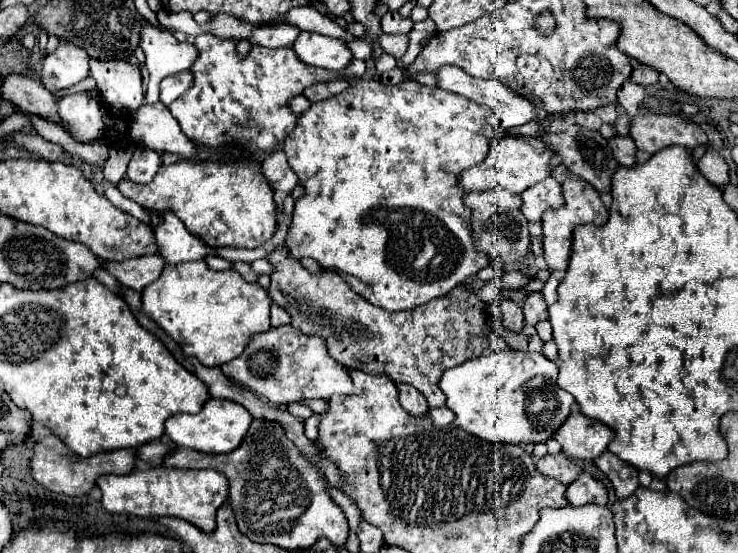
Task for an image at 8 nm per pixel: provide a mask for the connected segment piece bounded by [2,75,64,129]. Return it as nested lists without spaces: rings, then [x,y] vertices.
[[[8,75],[2,83],[2,99],[12,101],[22,111],[52,121],[64,129],[60,117],[56,117],[56,97],[44,89],[44,85],[32,77]]]

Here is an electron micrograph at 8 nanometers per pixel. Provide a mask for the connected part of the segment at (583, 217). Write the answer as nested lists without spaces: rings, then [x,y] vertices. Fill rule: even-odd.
[[[568,177],[562,183],[562,195],[564,195],[566,203],[560,209],[550,209],[548,213],[542,215],[544,259],[546,259],[546,265],[550,271],[558,271],[558,269],[568,267],[568,261],[572,255],[572,231],[576,225],[584,225],[584,223],[604,225],[604,221],[608,221],[608,209],[604,207],[598,191],[590,183],[586,183],[584,179]]]

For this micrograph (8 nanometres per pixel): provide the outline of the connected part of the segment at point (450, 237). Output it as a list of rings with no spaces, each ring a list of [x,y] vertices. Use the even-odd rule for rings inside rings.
[[[358,79],[354,81],[346,91],[328,97],[324,101],[318,101],[310,105],[308,111],[304,111],[298,117],[296,129],[288,133],[282,149],[288,155],[288,163],[298,175],[300,185],[304,187],[304,195],[294,201],[294,211],[292,211],[292,223],[288,227],[288,235],[282,243],[284,249],[288,249],[288,255],[292,259],[302,259],[302,257],[312,257],[322,265],[322,269],[352,275],[360,279],[368,289],[372,291],[372,303],[386,309],[386,311],[404,311],[404,309],[414,309],[418,305],[428,303],[430,299],[444,297],[448,291],[454,287],[462,285],[466,279],[474,277],[480,269],[488,265],[488,257],[480,251],[474,249],[472,241],[472,209],[464,205],[464,191],[460,191],[458,179],[460,173],[476,163],[482,161],[482,157],[488,153],[490,143],[496,139],[496,127],[488,121],[488,111],[466,97],[460,97],[456,93],[448,93],[440,87],[426,87],[416,81],[402,81],[398,85],[382,85],[378,81],[364,81]]]

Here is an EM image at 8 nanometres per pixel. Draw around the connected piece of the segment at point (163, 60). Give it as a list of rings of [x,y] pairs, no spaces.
[[[146,21],[142,23],[140,47],[146,53],[146,67],[150,73],[144,103],[150,105],[158,101],[158,83],[184,67],[190,69],[198,57],[198,49],[188,41],[176,41],[170,31],[160,31]]]

